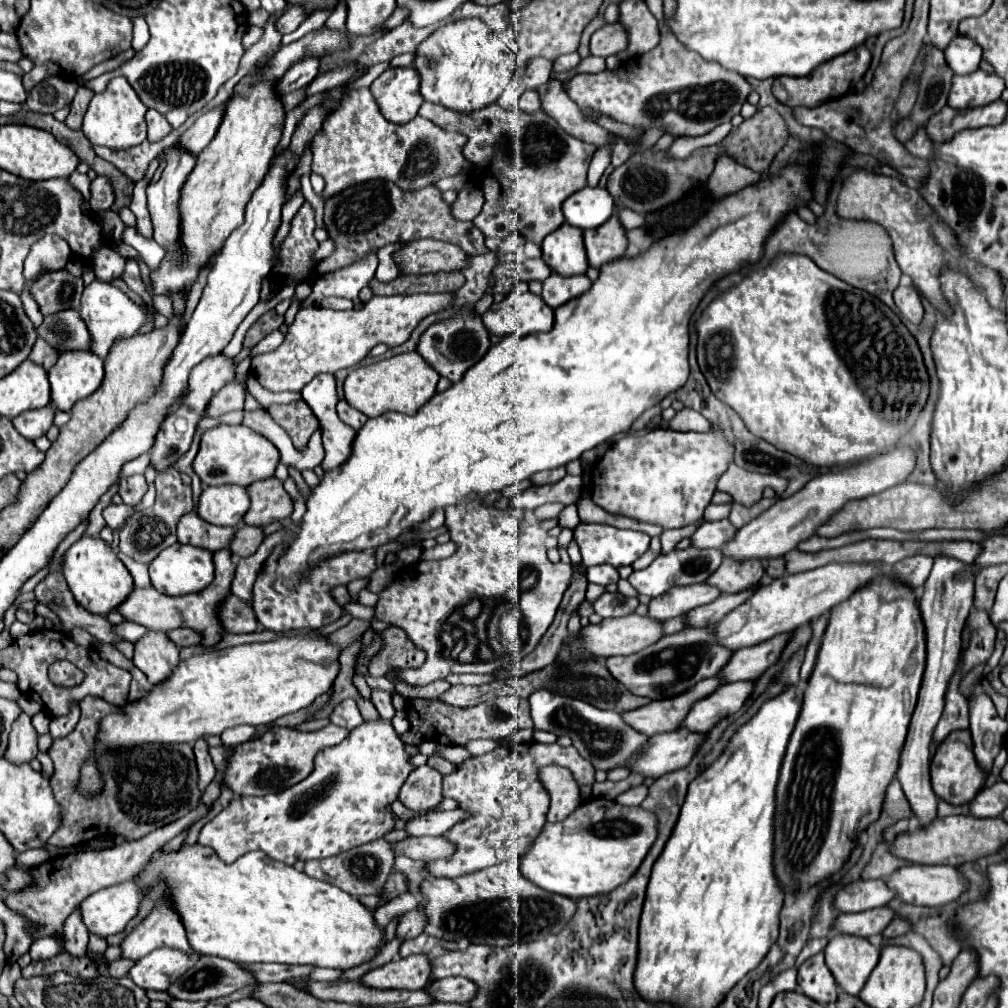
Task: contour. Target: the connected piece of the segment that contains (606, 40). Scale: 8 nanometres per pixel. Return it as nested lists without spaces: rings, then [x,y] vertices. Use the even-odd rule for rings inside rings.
[[[604,24],[598,32],[594,32],[590,40],[592,56],[608,58],[610,54],[624,52],[628,48],[628,32],[622,24]]]

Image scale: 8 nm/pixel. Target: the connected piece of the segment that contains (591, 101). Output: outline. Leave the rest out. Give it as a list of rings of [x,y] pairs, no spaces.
[[[664,20],[658,22],[660,26],[660,44],[634,58],[624,62],[624,66],[608,72],[598,74],[578,74],[568,84],[568,96],[582,108],[582,112],[592,118],[592,112],[602,112],[612,116],[618,122],[632,124],[632,126],[668,126],[668,132],[674,136],[702,136],[714,130],[718,124],[730,122],[732,116],[740,114],[742,104],[746,102],[752,86],[736,72],[724,70],[720,64],[704,60],[696,52],[688,52],[684,44],[680,44],[672,32],[664,32]]]

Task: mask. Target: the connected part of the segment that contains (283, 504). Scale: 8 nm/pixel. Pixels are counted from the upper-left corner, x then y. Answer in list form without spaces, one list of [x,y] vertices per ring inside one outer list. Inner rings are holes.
[[[276,478],[250,484],[248,496],[250,496],[250,510],[244,516],[244,524],[250,526],[264,528],[266,524],[288,518],[294,510],[288,492],[284,490],[282,482]]]

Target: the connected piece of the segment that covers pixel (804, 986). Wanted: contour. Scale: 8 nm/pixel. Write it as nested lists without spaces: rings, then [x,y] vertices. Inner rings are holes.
[[[816,954],[812,958],[808,958],[800,968],[798,968],[798,988],[802,990],[802,994],[806,994],[808,998],[820,1002],[820,1004],[828,1004],[828,1002],[836,1002],[838,998],[838,984],[832,976],[832,972],[828,970],[828,966],[824,964],[824,954]]]

